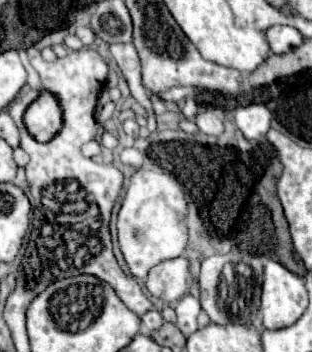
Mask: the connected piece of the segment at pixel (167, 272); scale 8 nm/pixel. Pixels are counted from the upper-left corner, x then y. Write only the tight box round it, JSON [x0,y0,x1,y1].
[146,256,190,304]

